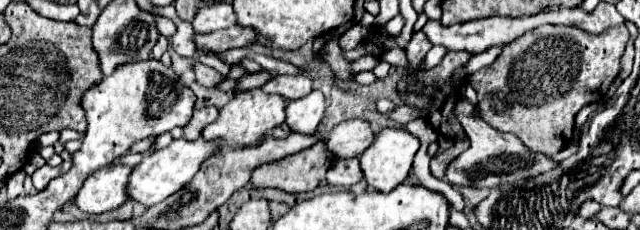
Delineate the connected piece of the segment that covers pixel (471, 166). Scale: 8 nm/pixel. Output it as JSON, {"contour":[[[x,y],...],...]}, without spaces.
{"contour":[[[466,100],[456,104],[456,116],[470,138],[470,148],[466,152],[462,152],[446,170],[446,178],[452,184],[474,186],[474,188],[492,188],[492,186],[504,184],[504,182],[514,184],[514,182],[520,182],[526,178],[534,178],[538,174],[550,172],[560,166],[560,162],[552,160],[550,156],[544,156],[540,152],[534,154],[532,150],[526,150],[526,146],[522,146],[520,138],[516,138],[514,134],[504,134],[504,132],[490,128],[482,118],[474,116],[474,106]]]}

